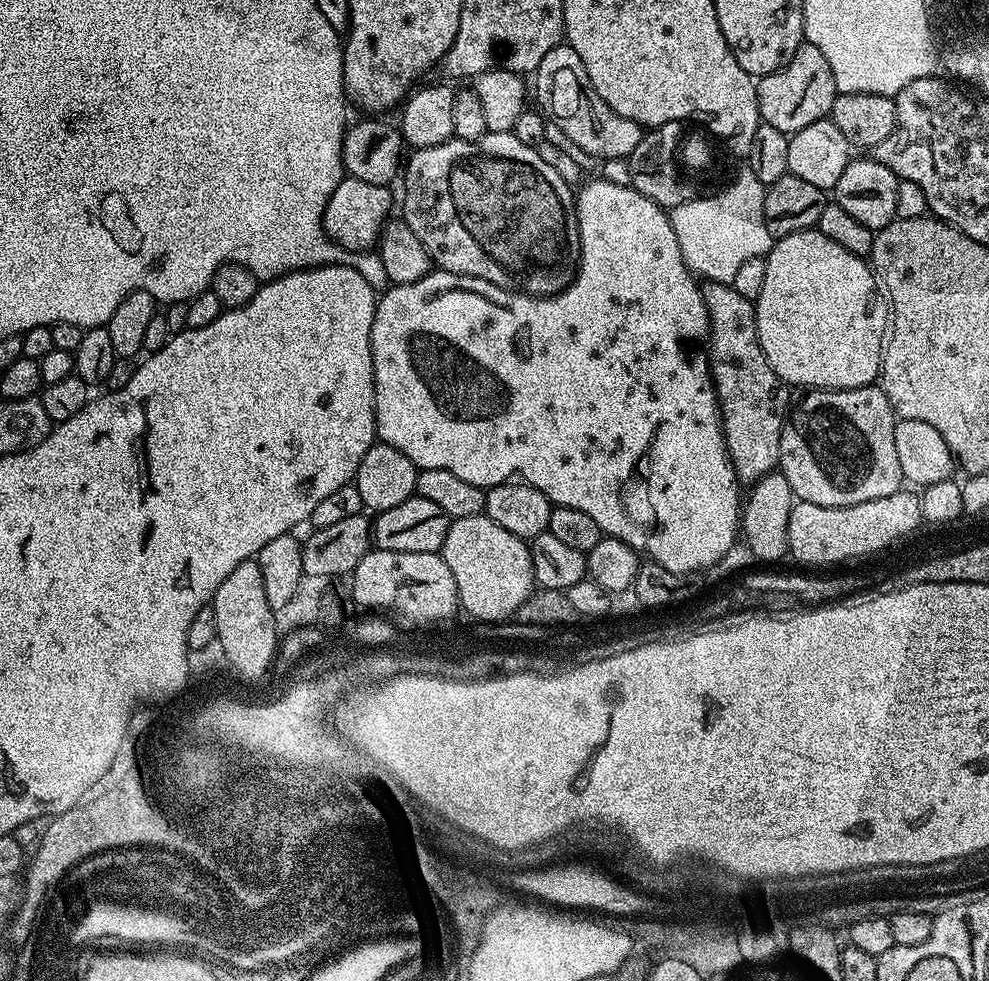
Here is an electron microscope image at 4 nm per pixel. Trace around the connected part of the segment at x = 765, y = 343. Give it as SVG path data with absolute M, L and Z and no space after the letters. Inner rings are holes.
M818 230L779 237L766 257L766 283L754 303L758 342L766 354L766 362L770 362L774 374L785 385L797 384L804 388L800 390L827 390L877 383L880 365L884 363L890 308L865 257L842 250L838 242Z

